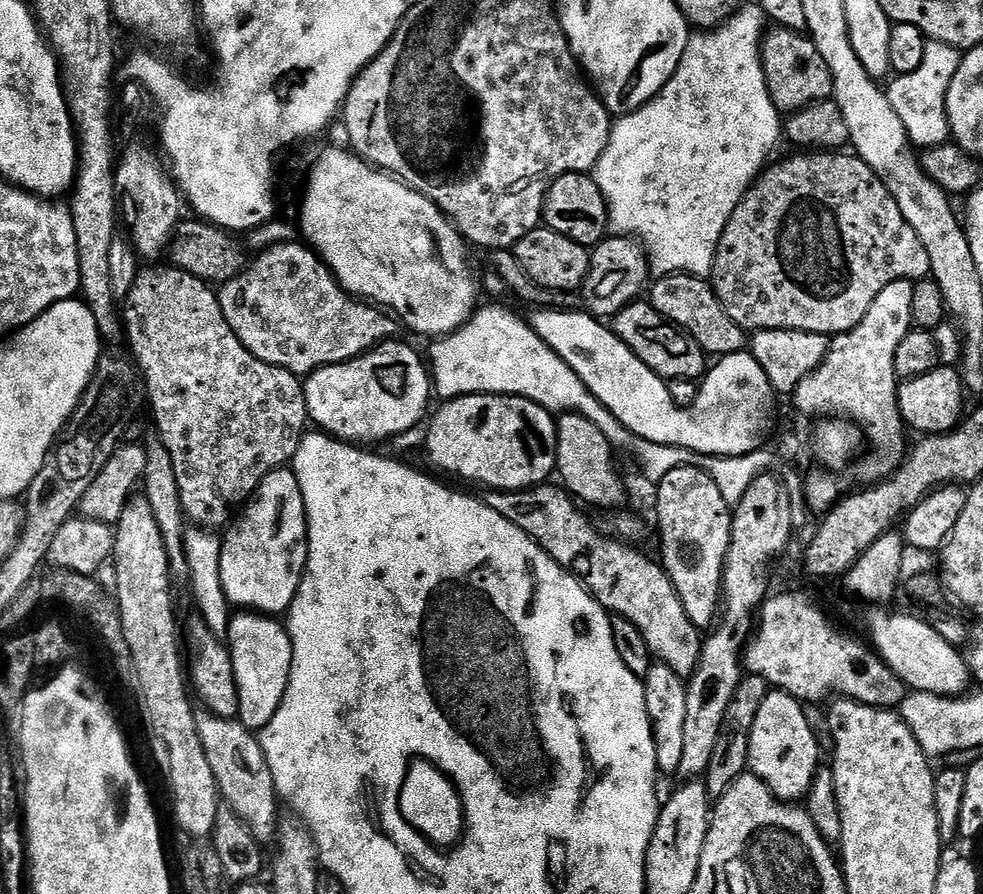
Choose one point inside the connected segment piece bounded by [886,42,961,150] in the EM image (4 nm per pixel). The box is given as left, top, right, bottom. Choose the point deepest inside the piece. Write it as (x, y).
(920, 97)

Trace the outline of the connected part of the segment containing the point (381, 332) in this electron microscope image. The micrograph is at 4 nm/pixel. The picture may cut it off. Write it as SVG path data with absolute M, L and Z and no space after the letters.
M283 243L265 249L238 277L240 304L223 305L226 322L250 354L301 378L331 364L341 364L362 356L385 343L396 332L397 321L387 311L344 291L327 264L303 243Z

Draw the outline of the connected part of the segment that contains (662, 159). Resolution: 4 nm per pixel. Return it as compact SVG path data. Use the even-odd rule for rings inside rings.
M745 6L740 9L740 11L735 12L733 16L729 20L725 20L723 24L718 28L713 28L711 30L701 31L699 34L693 35L691 39L689 39L688 45L686 46L686 50L684 51L684 57L682 58L682 62L678 66L678 70L676 73L670 78L670 82L666 82L666 86L658 93L655 98L653 98L649 104L646 106L642 106L638 109L637 112L631 112L629 116L621 116L619 119L615 121L612 125L612 134L608 139L608 145L606 146L606 150L602 154L602 158L595 166L594 169L594 179L596 184L599 186L601 193L604 196L604 200L607 204L608 211L608 219L610 221L611 227L613 229L617 228L619 235L624 238L635 238L643 247L646 249L648 258L650 261L650 268L653 273L657 277L663 278L665 276L670 276L673 274L687 274L690 276L699 276L701 278L711 277L712 267L716 262L716 251L718 250L718 246L720 245L720 239L722 238L722 234L726 230L726 226L730 222L730 218L734 214L734 210L737 206L740 205L740 201L743 200L745 192L748 191L749 188L752 187L753 184L756 183L758 177L765 171L766 165L769 163L768 155L771 154L772 151L776 148L776 143L779 140L782 140L782 113L777 110L772 98L770 96L770 90L768 89L768 83L766 82L766 78L764 77L764 63L760 61L760 50L762 47L762 41L766 35L766 27L764 28L764 22L766 23L766 15L763 9L759 6Z

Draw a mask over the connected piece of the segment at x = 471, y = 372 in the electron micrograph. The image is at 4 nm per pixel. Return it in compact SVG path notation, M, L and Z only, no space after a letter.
M483 308L459 330L437 339L428 352L432 387L441 401L477 394L525 396L553 414L577 412L584 416L598 426L614 448L633 443L632 433L602 406L576 371L550 350L524 316L515 316L508 308Z

